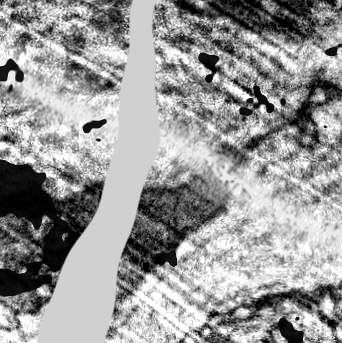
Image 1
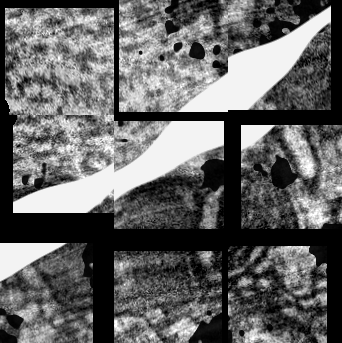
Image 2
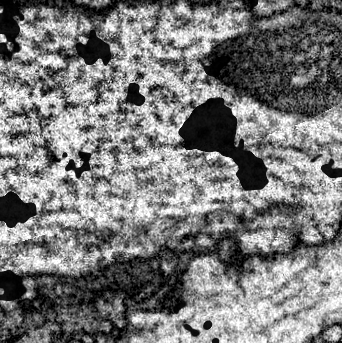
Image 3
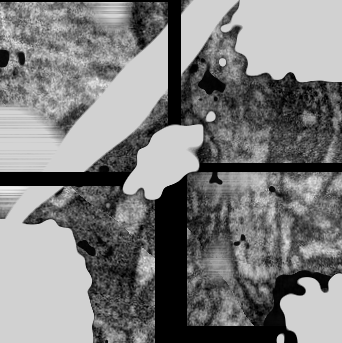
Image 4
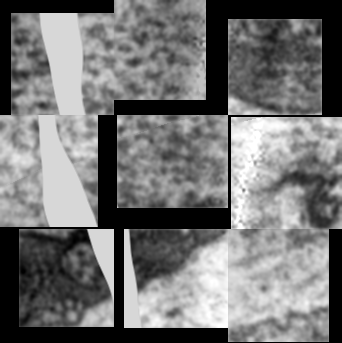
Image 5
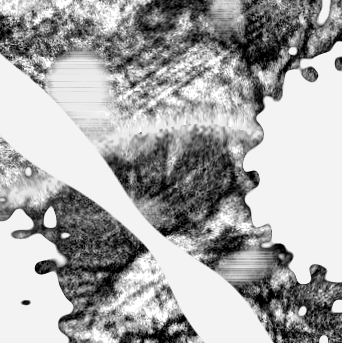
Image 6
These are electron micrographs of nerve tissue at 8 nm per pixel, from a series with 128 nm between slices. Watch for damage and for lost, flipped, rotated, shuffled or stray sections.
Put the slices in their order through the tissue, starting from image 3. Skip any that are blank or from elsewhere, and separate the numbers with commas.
3, 5, 1, 6, 2, 4

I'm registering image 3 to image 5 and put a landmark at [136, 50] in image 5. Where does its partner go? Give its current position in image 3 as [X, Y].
[130, 75]

